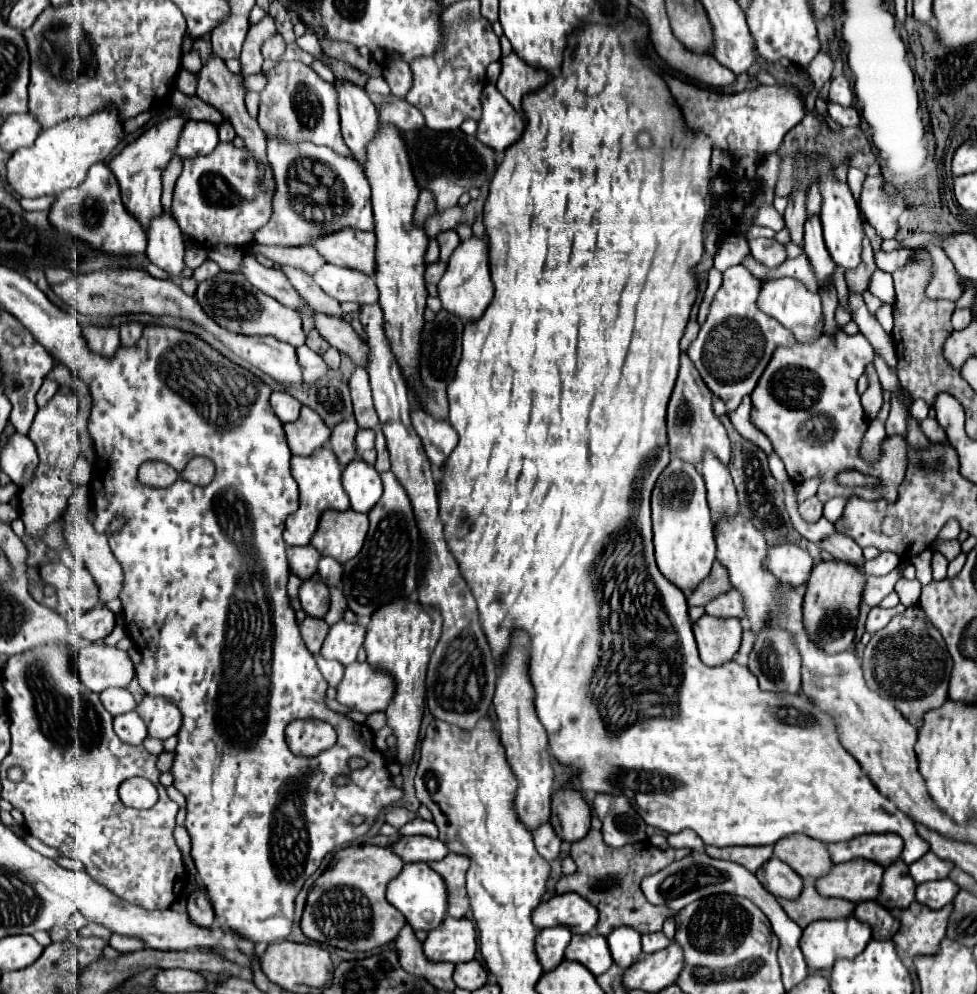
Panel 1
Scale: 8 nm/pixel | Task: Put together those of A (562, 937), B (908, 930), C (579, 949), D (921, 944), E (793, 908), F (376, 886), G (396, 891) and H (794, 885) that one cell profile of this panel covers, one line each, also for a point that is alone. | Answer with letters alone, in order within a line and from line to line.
A
B D
C
E
F
G
H

